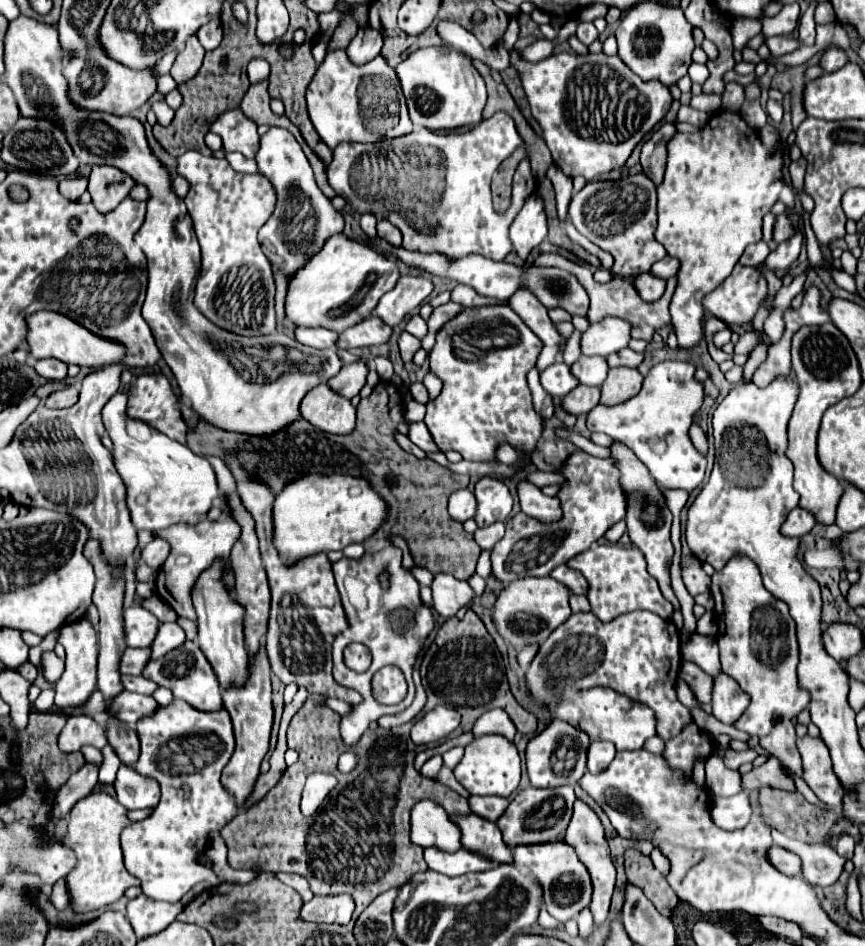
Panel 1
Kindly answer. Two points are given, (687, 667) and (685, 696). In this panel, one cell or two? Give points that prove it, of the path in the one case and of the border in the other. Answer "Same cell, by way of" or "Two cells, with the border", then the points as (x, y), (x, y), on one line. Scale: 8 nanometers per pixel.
Two cells, with the border (679, 677), (682, 681), (686, 682), (686, 685), (694, 693), (694, 697), (700, 702)

